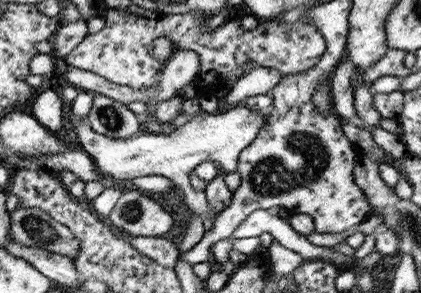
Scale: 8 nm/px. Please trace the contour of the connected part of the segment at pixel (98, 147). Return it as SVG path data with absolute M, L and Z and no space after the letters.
M240 104L221 112L196 114L183 125L163 133L142 133L128 140L104 137L92 131L89 123L84 123L76 115L71 117L71 123L78 137L80 149L89 155L99 174L123 182L145 175L161 175L182 191L183 202L188 210L202 215L210 212L210 207L206 203L204 192L194 190L186 175L204 161L214 163L218 172L224 173L224 176L236 170L238 155L244 147L250 145L260 131L264 123L264 114L265 112L250 110Z

